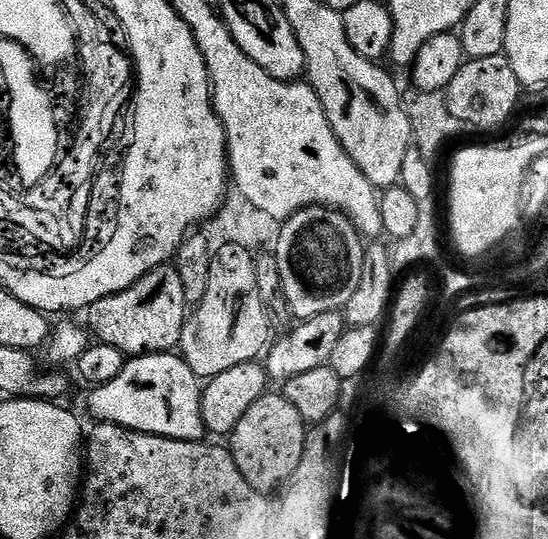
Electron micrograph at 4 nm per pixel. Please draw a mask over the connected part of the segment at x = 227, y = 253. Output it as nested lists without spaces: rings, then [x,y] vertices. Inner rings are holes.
[[[222,245],[211,257],[206,290],[185,319],[178,345],[179,355],[197,378],[211,378],[222,370],[255,361],[270,340],[270,329],[258,299],[253,253],[243,246]]]

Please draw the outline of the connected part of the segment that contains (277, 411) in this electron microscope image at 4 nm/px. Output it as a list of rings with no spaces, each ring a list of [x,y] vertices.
[[[265,394],[257,398],[233,425],[230,451],[242,478],[246,478],[246,482],[250,482],[257,492],[268,494],[279,488],[292,471],[292,465],[304,447],[305,435],[306,421],[300,417],[298,410],[294,410],[283,395]]]

